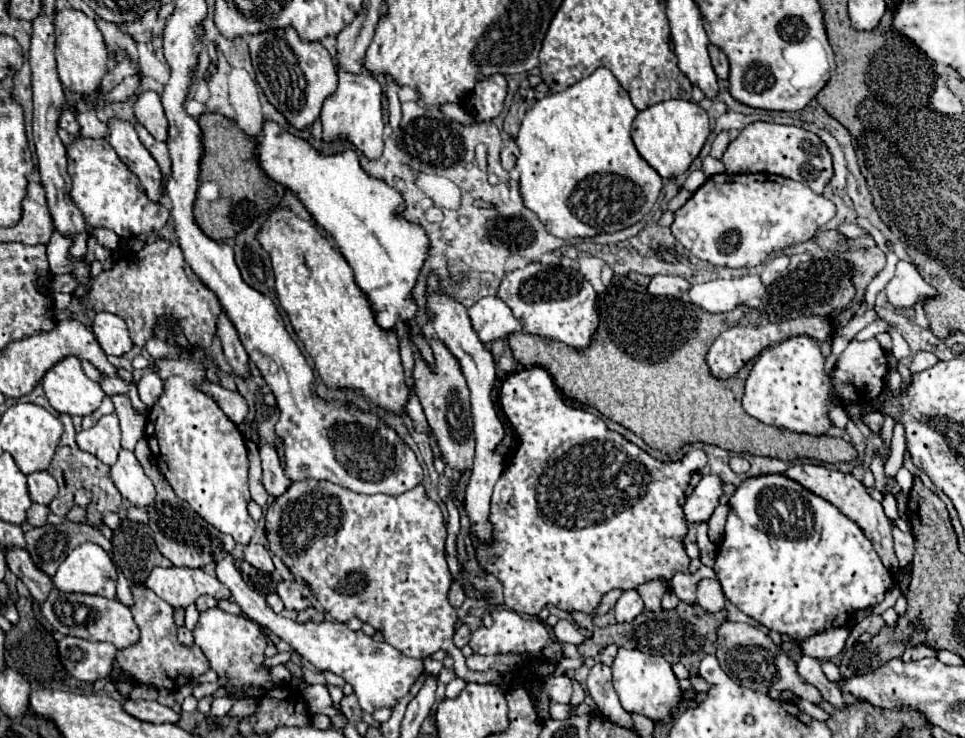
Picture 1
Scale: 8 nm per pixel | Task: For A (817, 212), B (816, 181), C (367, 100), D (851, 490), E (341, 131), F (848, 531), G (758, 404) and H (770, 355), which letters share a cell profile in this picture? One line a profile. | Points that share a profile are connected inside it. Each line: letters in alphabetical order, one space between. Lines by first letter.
A
B
C E
D
F
G H

